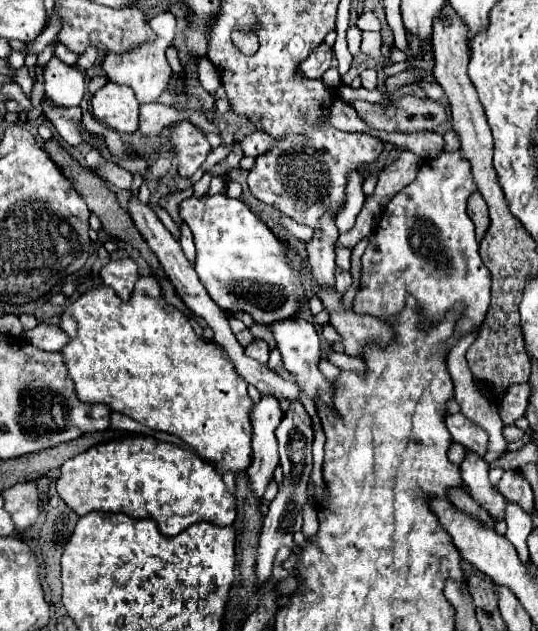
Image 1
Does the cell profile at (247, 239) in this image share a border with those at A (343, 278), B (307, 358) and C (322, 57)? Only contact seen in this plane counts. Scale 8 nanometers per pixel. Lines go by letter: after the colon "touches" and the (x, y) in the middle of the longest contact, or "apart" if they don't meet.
A: apart
B: touches (279, 320)
C: apart

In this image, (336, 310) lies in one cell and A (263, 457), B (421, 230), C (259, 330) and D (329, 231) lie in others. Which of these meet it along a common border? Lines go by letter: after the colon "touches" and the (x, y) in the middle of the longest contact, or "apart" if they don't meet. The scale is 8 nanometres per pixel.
A: apart
B: touches (368, 315)
C: apart
D: touches (318, 284)

